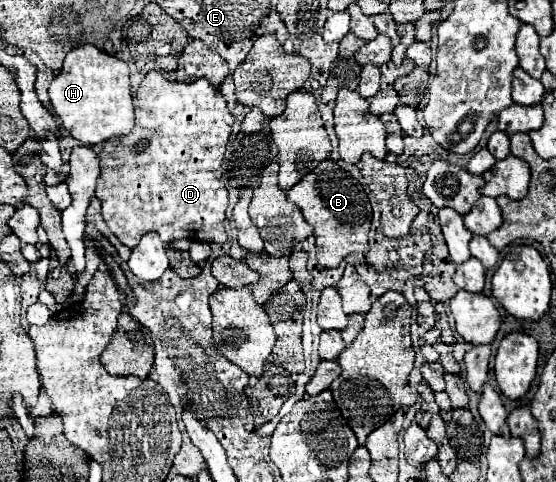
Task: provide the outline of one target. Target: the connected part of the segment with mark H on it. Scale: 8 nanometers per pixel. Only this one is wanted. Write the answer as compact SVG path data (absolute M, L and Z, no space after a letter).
M83 44L67 52L61 72L49 84L49 98L55 114L63 122L63 128L87 146L129 134L133 128L129 66L93 44Z

